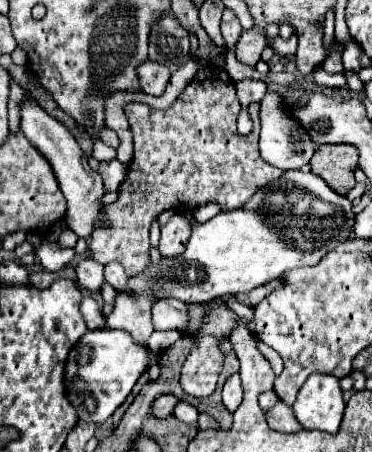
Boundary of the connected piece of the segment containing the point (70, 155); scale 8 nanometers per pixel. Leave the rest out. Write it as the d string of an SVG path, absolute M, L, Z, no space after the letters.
M24 90L24 98L22 98L18 110L20 110L20 130L22 130L22 134L48 160L48 164L52 166L54 176L60 184L60 190L68 200L68 212L66 212L68 228L74 230L78 236L88 238L94 230L96 220L100 220L100 204L98 202L104 194L100 174L90 168L88 158L80 150L78 142L70 134L70 130L64 128L64 124L60 124L56 118L52 118L28 90Z

